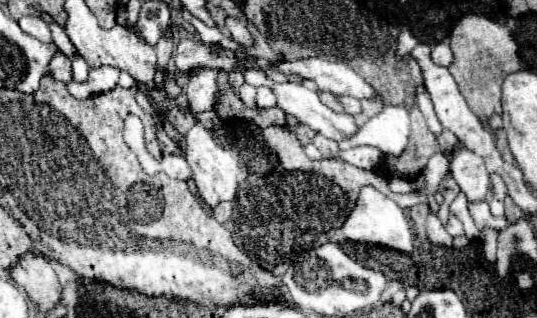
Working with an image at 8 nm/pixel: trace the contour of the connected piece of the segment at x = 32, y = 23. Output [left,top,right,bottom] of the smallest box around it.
[18,16,52,42]

